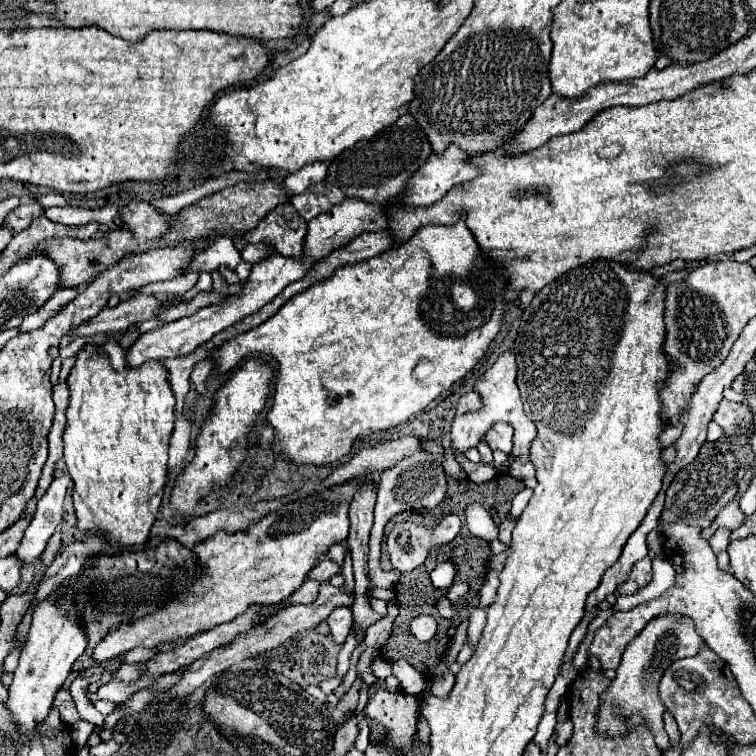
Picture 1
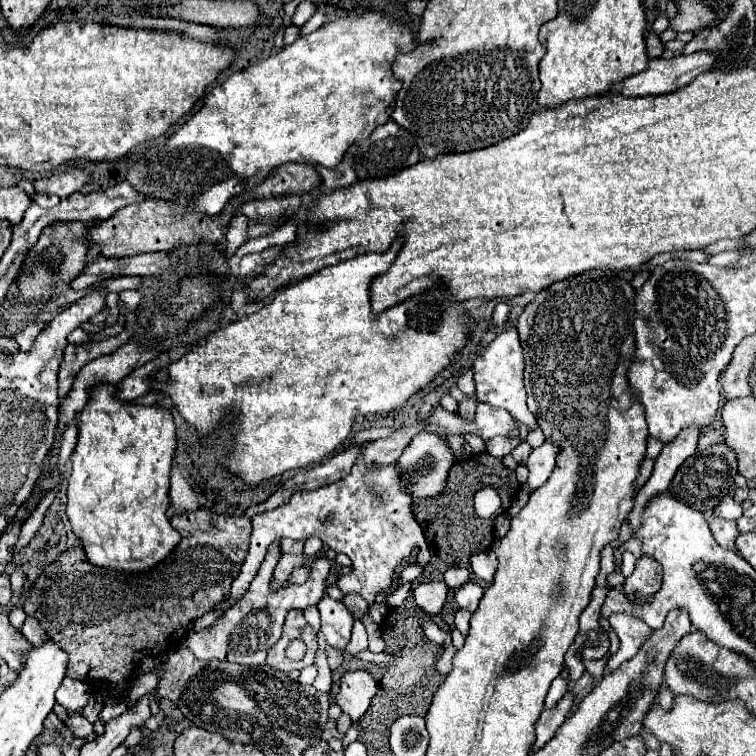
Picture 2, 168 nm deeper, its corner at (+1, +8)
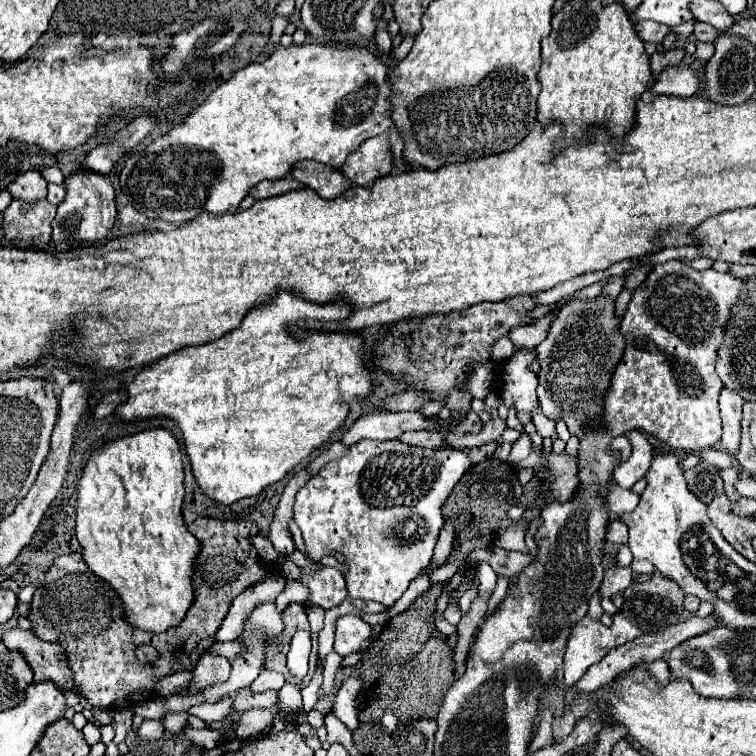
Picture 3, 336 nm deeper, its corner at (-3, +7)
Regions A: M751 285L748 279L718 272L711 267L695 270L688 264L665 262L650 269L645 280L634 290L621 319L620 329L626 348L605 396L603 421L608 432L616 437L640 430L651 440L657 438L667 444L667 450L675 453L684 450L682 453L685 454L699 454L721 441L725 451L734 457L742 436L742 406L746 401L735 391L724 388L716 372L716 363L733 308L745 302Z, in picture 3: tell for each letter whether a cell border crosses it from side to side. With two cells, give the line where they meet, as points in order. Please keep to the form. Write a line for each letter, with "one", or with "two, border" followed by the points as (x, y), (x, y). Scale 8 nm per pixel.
A: two, border (724, 389), (717, 398), (722, 427), (720, 440)

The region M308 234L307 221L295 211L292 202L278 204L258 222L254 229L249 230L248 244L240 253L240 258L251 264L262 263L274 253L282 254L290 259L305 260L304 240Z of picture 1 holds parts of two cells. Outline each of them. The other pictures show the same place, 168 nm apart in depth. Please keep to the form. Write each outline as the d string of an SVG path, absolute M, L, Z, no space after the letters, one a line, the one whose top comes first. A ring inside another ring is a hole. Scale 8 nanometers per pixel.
M292 202L278 204L277 207L267 213L264 218L258 222L254 229L249 230L247 241L249 242L266 242L273 246L278 254L282 254L290 259L298 261L305 260L304 240L308 234L307 221L295 211Z
M248 242L244 250L240 253L240 258L251 264L262 263L268 259L270 255L276 253L273 246L269 246L266 242Z

